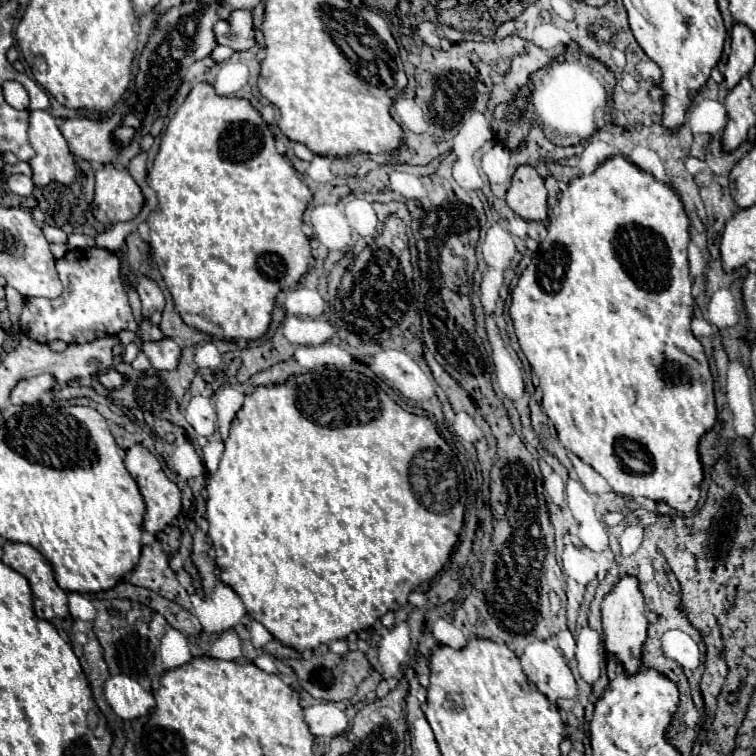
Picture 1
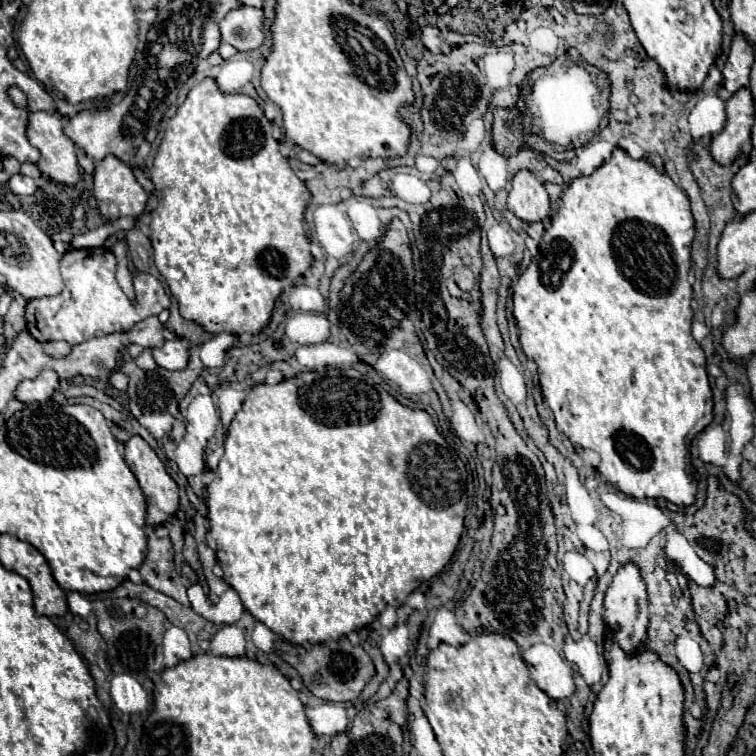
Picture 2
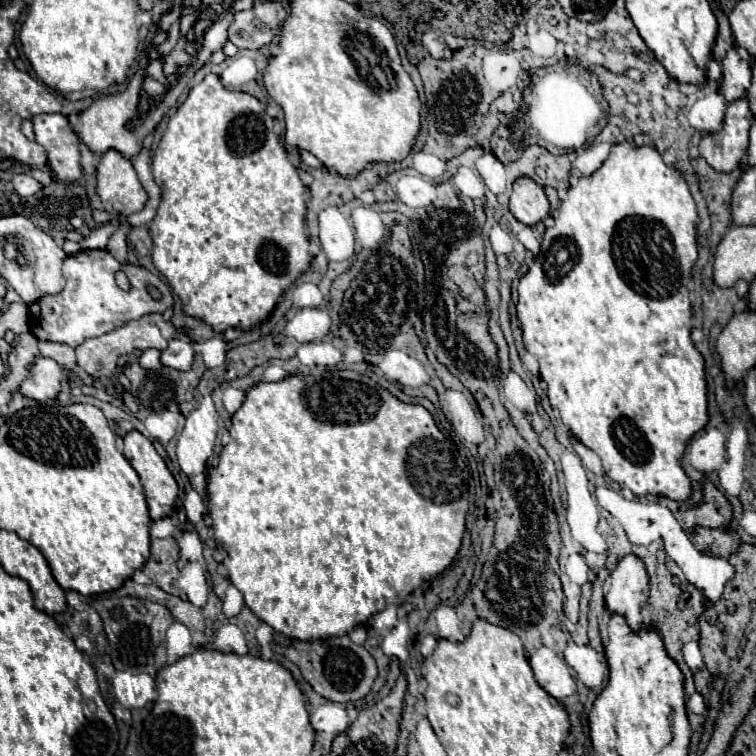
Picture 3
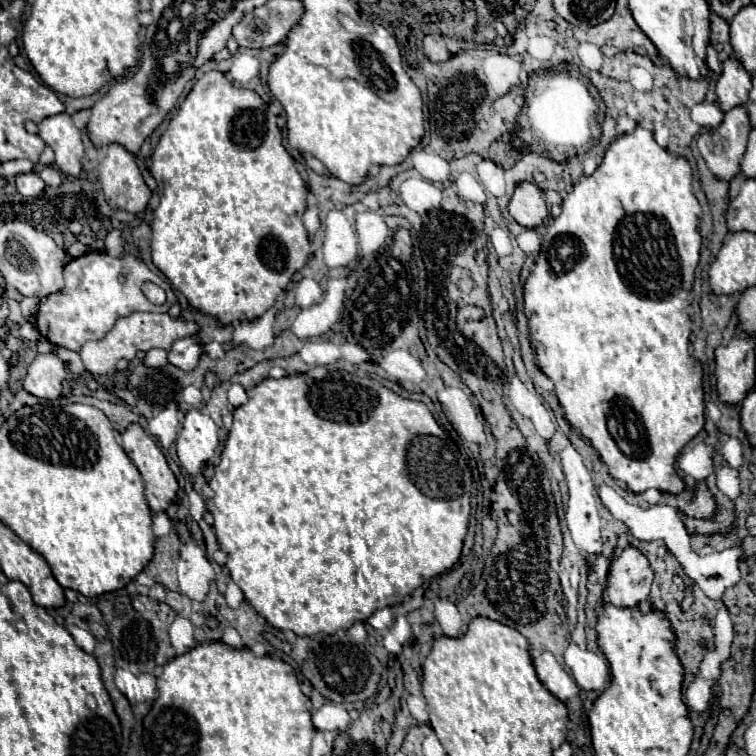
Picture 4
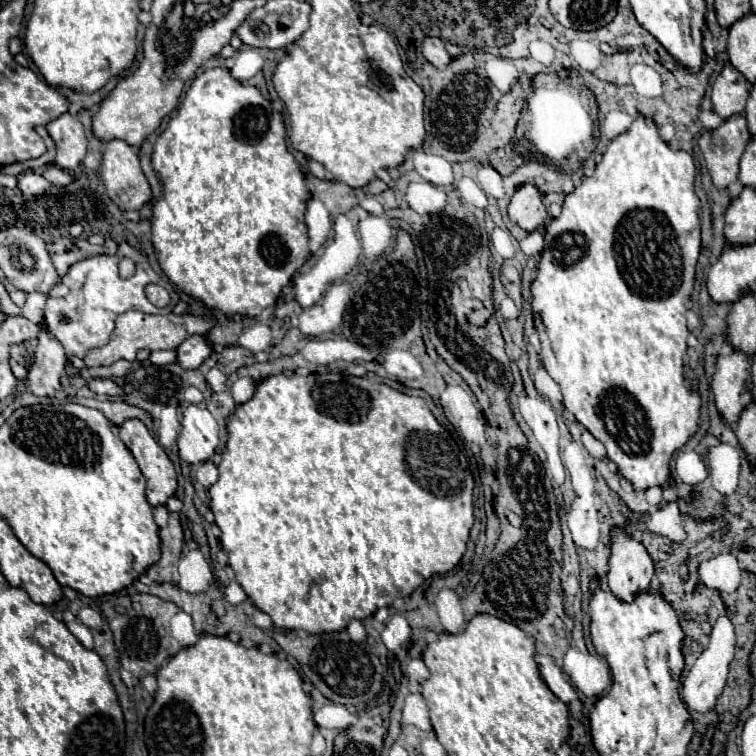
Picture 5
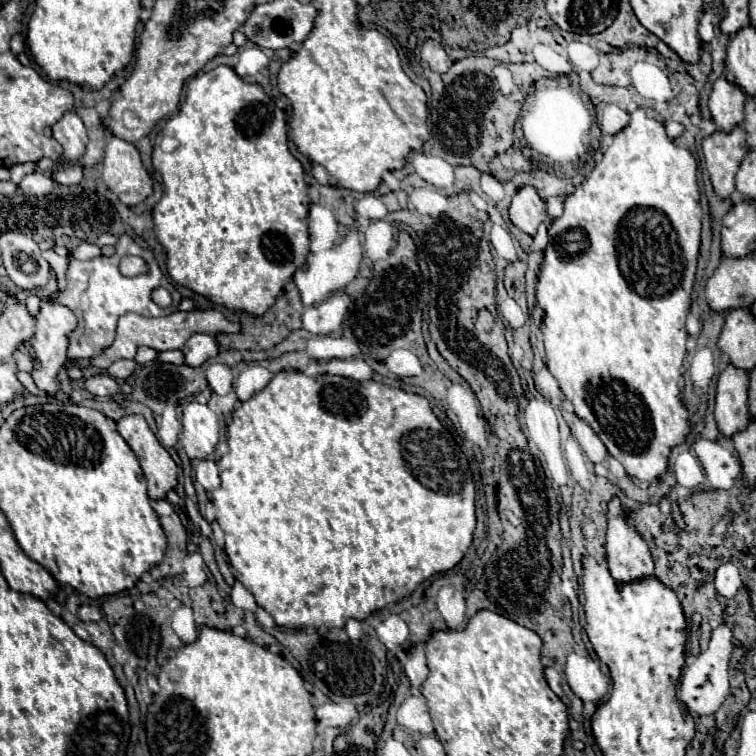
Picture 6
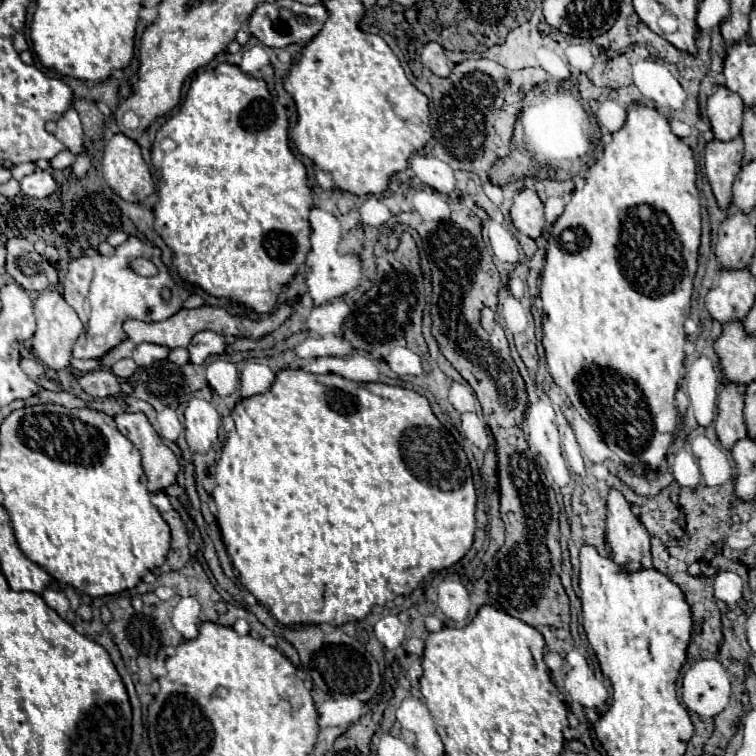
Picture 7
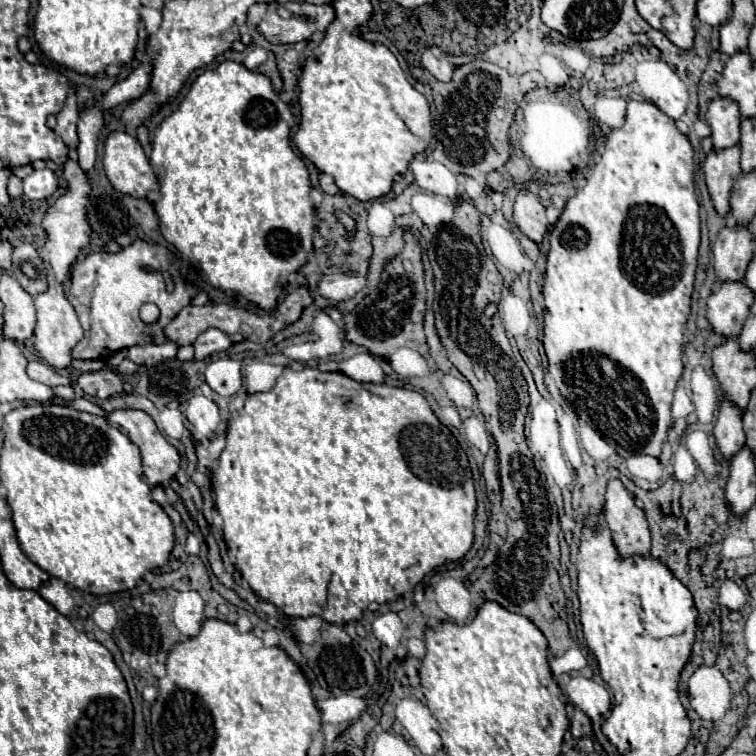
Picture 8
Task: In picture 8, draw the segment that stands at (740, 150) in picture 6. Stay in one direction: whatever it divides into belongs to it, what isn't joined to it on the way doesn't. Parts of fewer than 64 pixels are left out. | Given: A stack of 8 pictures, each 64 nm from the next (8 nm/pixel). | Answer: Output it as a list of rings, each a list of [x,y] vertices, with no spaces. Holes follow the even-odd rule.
[[[730,146],[728,150],[710,150],[704,160],[706,186],[712,196],[714,208],[720,216],[730,210],[730,190],[734,180],[742,174],[740,170],[740,146]]]

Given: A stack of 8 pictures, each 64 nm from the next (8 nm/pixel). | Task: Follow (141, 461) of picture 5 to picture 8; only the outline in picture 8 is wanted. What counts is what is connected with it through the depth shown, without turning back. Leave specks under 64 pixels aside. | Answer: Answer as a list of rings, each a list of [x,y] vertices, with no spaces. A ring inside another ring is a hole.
[[[114,410],[112,414],[106,414],[108,422],[122,432],[126,434],[142,452],[142,466],[144,466],[144,476],[148,478],[148,484],[154,488],[154,486],[166,486],[174,476],[176,472],[180,470],[180,456],[176,452],[174,446],[170,446],[166,442],[166,438],[158,432],[154,420],[142,412],[142,410]]]

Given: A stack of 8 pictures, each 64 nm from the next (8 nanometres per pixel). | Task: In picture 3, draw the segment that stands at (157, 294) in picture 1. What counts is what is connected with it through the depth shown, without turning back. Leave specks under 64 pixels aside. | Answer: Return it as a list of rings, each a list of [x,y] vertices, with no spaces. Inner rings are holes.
[[[82,250],[78,254],[66,256],[62,264],[62,272],[66,278],[66,286],[60,294],[44,296],[30,304],[28,318],[30,318],[30,330],[38,340],[50,340],[50,342],[64,342],[72,348],[82,344],[88,338],[102,336],[106,332],[112,332],[136,318],[142,318],[144,314],[152,312],[164,312],[172,306],[172,292],[170,288],[152,272],[148,272],[142,266],[126,264],[122,266],[110,252],[106,250]],[[118,270],[124,270],[130,278],[130,292],[124,292],[116,286],[114,274]],[[150,286],[156,286],[162,294],[160,300],[156,300],[150,294]]]

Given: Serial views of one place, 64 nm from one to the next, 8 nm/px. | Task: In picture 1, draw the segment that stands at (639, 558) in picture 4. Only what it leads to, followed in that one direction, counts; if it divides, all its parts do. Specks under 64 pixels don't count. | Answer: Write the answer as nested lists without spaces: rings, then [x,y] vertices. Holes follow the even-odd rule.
[[[624,576],[604,598],[602,628],[604,628],[606,652],[614,658],[616,664],[624,668],[626,674],[636,674],[640,670],[640,656],[642,656],[642,646],[646,642],[646,628],[648,628],[648,620],[644,616],[644,598],[640,594],[636,578]]]

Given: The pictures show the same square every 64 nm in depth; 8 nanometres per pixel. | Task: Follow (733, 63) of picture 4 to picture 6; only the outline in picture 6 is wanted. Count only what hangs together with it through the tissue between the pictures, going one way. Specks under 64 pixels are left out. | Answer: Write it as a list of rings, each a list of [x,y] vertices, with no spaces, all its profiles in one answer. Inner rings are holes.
[[[718,78],[714,82],[714,90],[710,94],[710,114],[718,124],[718,130],[730,132],[744,118],[746,94],[740,86],[728,82],[728,78]]]

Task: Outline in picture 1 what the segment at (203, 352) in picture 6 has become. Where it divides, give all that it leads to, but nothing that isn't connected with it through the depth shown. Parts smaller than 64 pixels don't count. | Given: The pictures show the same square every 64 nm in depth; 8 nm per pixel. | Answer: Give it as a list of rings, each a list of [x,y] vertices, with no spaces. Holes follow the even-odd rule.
[[[172,338],[148,340],[142,344],[142,352],[148,356],[156,370],[174,370],[180,358],[180,346]]]

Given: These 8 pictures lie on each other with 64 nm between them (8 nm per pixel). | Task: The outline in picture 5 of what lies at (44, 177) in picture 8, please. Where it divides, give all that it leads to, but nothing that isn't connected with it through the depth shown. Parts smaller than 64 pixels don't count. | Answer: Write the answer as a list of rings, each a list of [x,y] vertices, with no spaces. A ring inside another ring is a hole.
[[[30,170],[30,172],[24,172],[18,176],[18,188],[22,190],[24,196],[38,196],[38,194],[46,192],[48,182],[44,180],[44,176]]]

